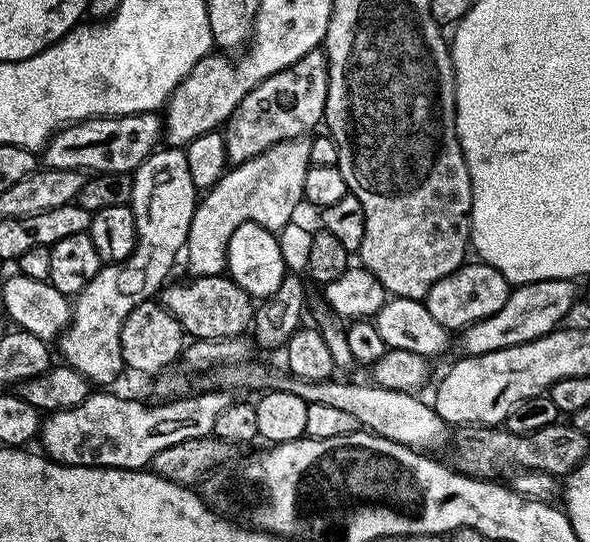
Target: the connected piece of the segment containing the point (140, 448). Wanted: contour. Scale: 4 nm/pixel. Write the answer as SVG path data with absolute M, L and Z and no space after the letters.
M114 391L91 392L84 403L49 414L40 430L45 456L60 465L145 470L153 457L166 447L188 439L211 436L220 411L224 411L232 400L229 392L213 391L154 403L158 405L145 405L142 401L129 401L110 392Z

